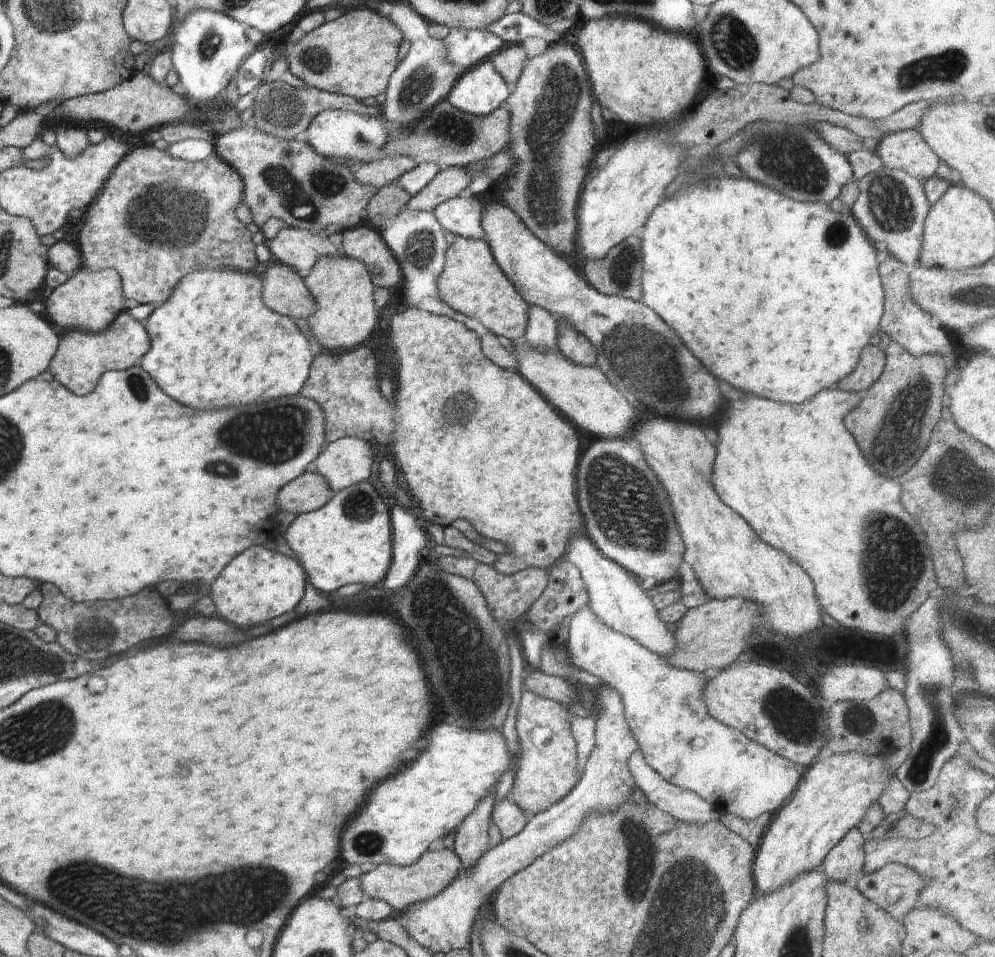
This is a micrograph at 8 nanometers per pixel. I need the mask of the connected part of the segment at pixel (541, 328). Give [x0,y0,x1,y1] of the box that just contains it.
[524,304,559,349]

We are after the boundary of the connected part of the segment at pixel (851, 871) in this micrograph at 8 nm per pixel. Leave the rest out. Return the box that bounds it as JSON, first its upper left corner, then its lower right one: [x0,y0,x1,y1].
[820,828,866,882]

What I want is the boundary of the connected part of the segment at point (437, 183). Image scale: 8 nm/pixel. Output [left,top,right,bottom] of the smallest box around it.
[405,166,471,211]

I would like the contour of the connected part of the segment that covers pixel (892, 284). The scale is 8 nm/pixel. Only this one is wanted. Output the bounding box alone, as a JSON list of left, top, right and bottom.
[878,254,956,368]

